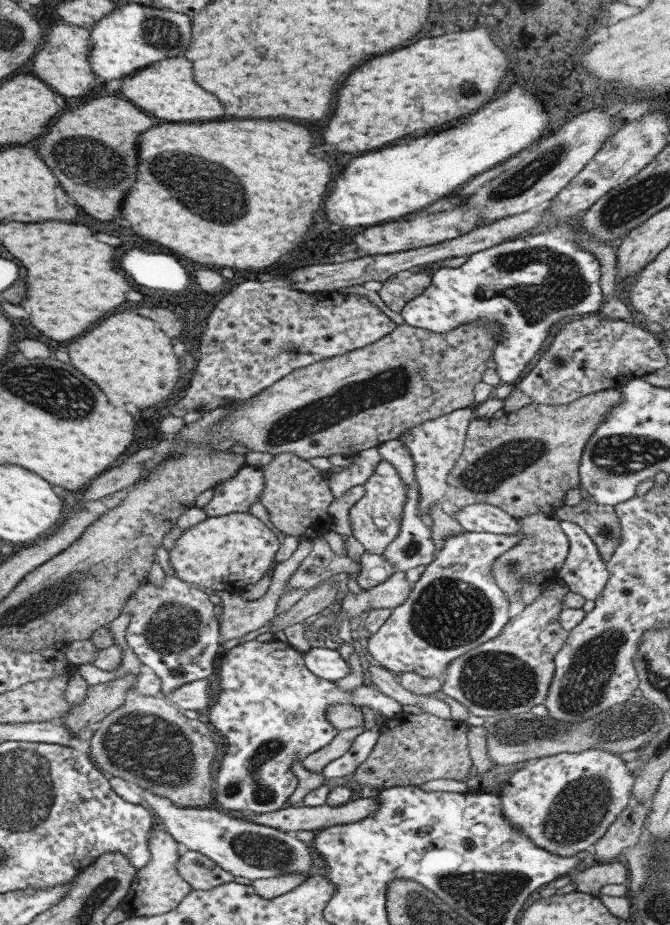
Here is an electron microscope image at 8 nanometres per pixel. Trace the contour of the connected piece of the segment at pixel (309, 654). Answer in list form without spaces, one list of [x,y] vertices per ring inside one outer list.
[[[312,647],[305,652],[305,665],[312,674],[332,682],[351,673],[338,649]]]

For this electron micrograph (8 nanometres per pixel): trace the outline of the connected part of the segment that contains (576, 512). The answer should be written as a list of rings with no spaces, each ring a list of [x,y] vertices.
[[[591,499],[582,500],[573,508],[558,509],[554,516],[558,516],[561,521],[578,523],[596,544],[600,559],[604,562],[608,562],[616,552],[621,526],[613,506],[602,505]]]

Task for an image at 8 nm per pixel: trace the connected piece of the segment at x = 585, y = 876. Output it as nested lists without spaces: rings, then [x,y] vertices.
[[[620,861],[599,862],[574,876],[570,884],[574,884],[576,892],[599,897],[602,887],[608,884],[628,884],[629,876],[628,867]]]

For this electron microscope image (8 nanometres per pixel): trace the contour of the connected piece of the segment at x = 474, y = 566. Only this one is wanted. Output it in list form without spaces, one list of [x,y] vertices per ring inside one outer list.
[[[521,522],[520,531],[515,535],[469,531],[450,535],[442,549],[437,552],[437,558],[425,567],[422,576],[412,584],[412,590],[406,602],[391,609],[391,615],[378,632],[371,634],[364,641],[364,648],[369,658],[382,666],[388,674],[412,671],[425,677],[438,677],[444,680],[446,667],[451,660],[498,636],[509,621],[510,602],[507,594],[496,586],[494,577],[491,575],[491,566],[494,559],[508,552],[525,537],[526,529],[523,527],[523,522]]]

